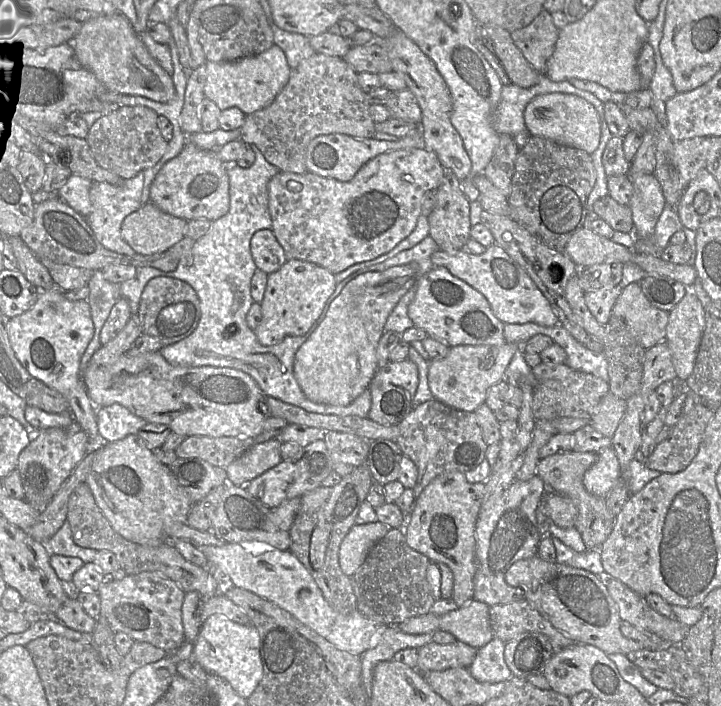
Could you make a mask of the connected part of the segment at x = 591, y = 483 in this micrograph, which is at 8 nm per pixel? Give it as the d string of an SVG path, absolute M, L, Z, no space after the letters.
M612 447L601 449L597 460L585 472L583 484L592 495L605 498L620 479L620 467Z

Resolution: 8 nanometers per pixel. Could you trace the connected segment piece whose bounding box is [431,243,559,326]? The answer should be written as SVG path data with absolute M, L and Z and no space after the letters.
M496 243L486 247L482 254L472 254L466 249L456 252L439 249L432 254L431 261L434 267L447 268L452 275L479 291L487 299L493 314L503 324L559 325L557 316L542 292L522 267Z

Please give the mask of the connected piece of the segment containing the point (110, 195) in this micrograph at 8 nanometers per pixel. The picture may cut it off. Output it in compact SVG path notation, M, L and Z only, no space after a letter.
M140 171L132 178L124 179L119 185L110 185L106 182L92 183L89 191L92 205L91 212L85 218L98 241L106 249L126 256L134 256L136 254L133 248L122 238L121 226L129 214L140 209L143 205L143 181L143 171Z

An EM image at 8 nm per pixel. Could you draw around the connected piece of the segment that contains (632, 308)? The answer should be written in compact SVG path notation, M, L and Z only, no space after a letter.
M638 283L621 290L611 316L624 320L645 350L665 341L669 312L651 305Z

